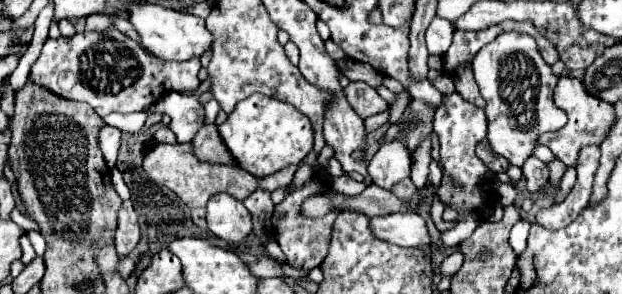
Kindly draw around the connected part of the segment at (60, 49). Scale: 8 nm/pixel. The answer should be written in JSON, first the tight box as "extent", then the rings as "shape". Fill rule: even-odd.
{"extent":[29,28,199,114],"shape":[[[117,28],[105,32],[79,32],[71,38],[49,38],[41,56],[31,66],[29,78],[51,88],[55,94],[93,104],[97,114],[141,112],[171,90],[193,92],[199,88],[199,58],[187,62],[167,62],[145,52],[141,44],[121,34]]]}

